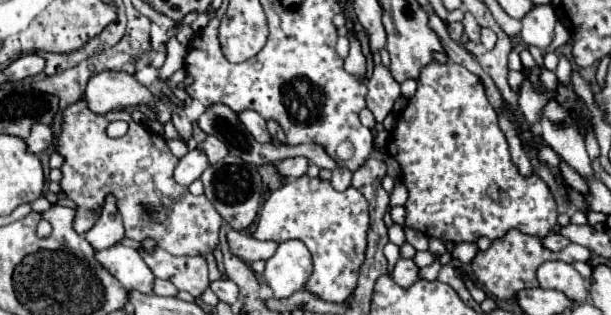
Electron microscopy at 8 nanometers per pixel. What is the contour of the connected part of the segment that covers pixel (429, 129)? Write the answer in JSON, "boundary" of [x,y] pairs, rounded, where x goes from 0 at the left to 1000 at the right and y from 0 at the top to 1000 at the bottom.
{"boundary":[[[705,200],[689,225],[682,295],[669,314],[650,410],[640,422],[633,479],[650,479],[646,505],[660,537],[660,581],[669,600],[666,721],[676,721],[725,771],[781,765],[787,746],[817,759],[833,727],[859,733],[863,746],[892,752],[912,708],[912,644],[882,556],[856,562],[843,517],[833,517],[833,467],[813,390],[813,352],[800,333],[787,257],[748,200]]]}

